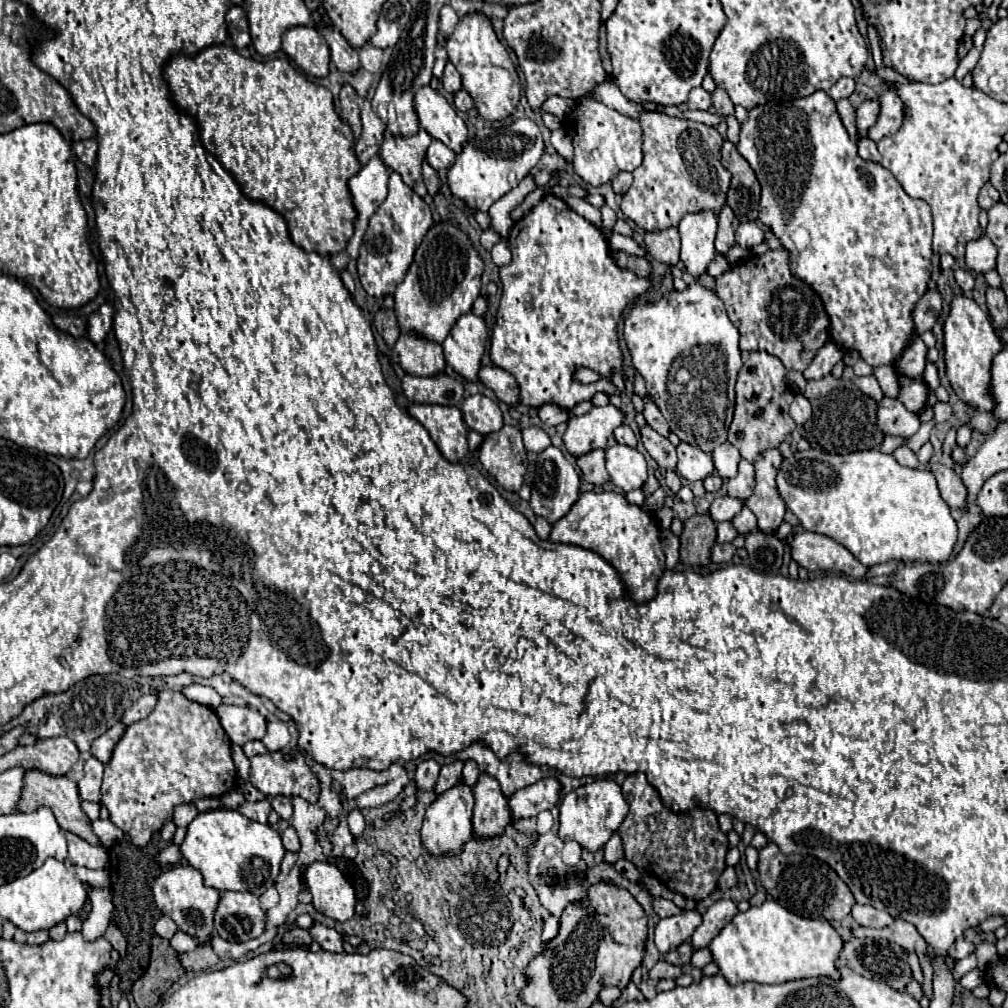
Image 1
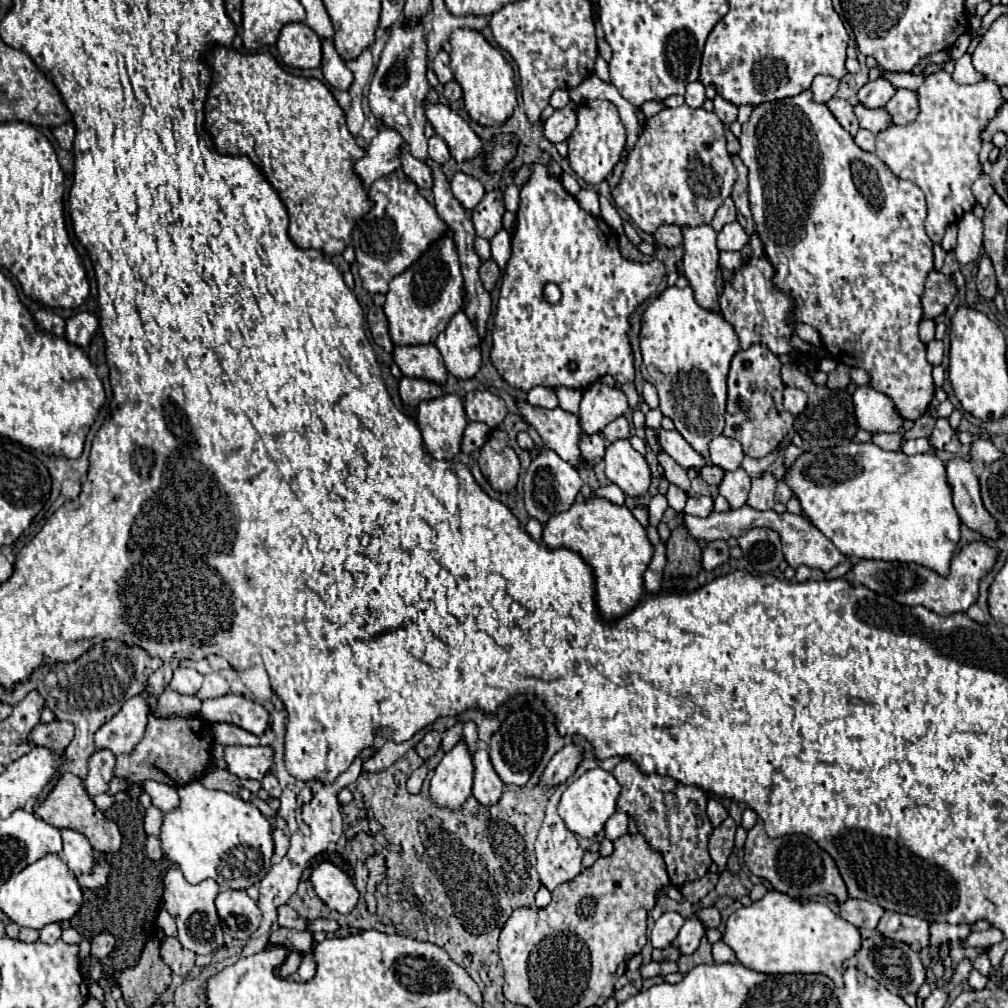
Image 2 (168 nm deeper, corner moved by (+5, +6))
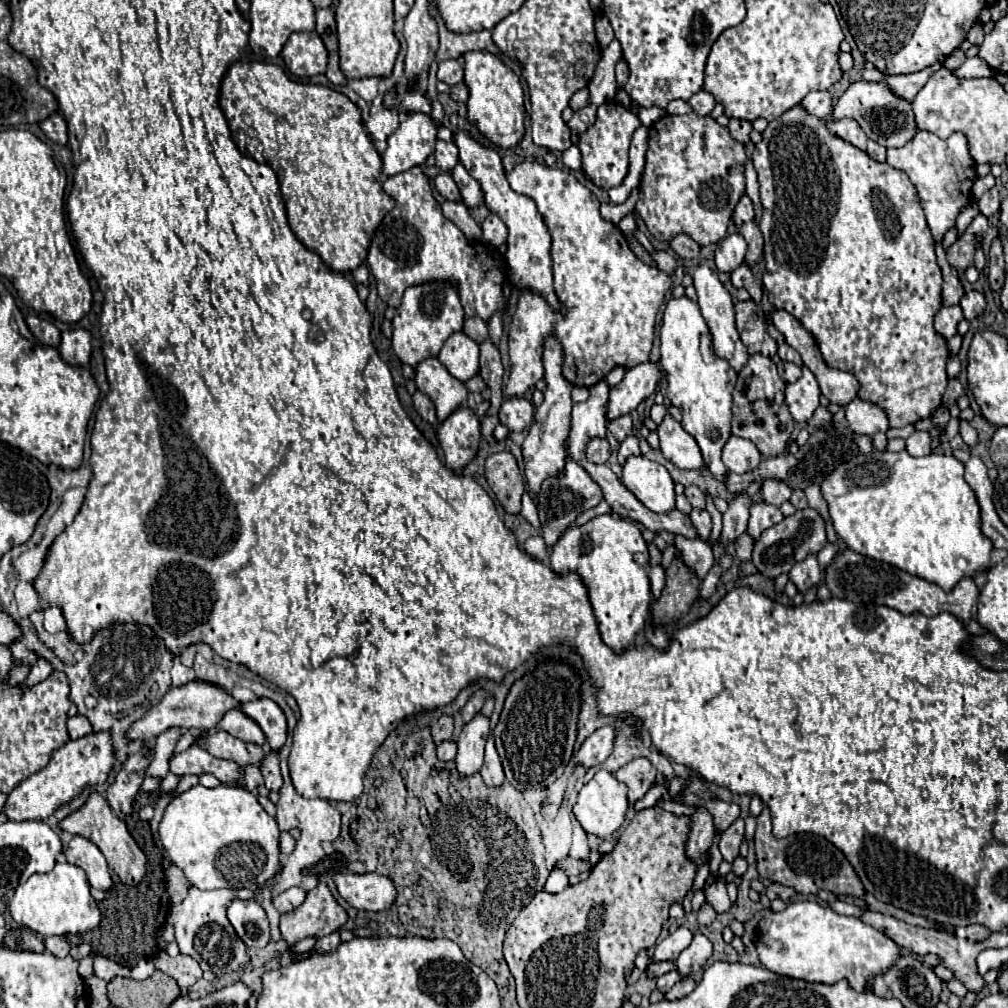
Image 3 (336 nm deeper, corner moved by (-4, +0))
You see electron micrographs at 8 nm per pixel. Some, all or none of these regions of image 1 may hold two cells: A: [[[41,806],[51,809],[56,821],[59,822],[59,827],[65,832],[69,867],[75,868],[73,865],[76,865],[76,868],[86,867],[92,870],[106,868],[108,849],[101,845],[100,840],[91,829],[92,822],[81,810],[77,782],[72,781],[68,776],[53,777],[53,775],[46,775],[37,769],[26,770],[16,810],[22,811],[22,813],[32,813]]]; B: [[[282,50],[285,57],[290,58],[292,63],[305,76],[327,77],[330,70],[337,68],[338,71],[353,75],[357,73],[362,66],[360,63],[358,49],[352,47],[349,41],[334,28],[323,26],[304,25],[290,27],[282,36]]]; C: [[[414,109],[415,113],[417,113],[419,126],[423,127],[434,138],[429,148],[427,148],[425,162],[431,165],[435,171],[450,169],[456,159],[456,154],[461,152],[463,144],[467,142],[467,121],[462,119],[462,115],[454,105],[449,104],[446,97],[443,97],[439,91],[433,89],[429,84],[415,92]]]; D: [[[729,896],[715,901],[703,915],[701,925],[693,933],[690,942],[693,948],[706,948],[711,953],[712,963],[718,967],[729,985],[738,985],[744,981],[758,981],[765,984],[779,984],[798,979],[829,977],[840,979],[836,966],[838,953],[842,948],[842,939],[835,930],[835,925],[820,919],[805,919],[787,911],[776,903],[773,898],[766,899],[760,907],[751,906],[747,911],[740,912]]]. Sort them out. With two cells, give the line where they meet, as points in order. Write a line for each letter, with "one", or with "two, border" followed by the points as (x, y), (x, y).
A: two, border (65, 832), (70, 831), (91, 843), (100, 844)
B: two, border (316, 26), (315, 28), (328, 45), (330, 64), (332, 66)
C: two, border (434, 138), (446, 144), (455, 154)
D: two, border (739, 911), (708, 943), (707, 947)

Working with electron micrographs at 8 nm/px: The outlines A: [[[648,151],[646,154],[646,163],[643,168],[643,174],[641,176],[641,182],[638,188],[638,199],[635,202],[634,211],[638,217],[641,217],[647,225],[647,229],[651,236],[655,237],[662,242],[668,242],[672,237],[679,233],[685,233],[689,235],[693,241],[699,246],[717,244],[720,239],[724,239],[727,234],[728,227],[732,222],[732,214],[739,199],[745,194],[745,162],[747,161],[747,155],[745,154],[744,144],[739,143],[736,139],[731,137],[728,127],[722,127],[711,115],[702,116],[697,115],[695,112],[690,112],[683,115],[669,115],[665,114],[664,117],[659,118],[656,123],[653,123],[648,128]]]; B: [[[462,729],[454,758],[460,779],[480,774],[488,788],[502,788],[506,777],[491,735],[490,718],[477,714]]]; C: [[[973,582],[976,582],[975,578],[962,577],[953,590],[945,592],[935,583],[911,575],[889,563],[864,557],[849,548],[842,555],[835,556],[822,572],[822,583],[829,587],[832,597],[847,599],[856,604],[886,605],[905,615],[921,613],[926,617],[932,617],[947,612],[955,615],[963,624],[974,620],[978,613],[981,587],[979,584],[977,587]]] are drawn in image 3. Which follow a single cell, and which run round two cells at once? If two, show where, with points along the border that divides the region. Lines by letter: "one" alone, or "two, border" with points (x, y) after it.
A: one
B: two, border (490, 734), (483, 748), (483, 763), (480, 773)
C: one

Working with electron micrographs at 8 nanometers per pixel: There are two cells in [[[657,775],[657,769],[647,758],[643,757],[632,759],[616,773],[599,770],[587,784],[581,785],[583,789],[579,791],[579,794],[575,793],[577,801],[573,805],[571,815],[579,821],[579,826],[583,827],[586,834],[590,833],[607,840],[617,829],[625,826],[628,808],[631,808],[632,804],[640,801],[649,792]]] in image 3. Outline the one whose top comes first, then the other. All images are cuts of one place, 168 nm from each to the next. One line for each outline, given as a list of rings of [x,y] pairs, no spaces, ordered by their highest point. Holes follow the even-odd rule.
[[[643,757],[632,759],[614,773],[618,781],[627,785],[628,802],[631,805],[640,801],[649,792],[657,775],[657,769]]]
[[[599,770],[587,784],[581,786],[583,789],[579,791],[579,794],[574,795],[577,801],[573,805],[571,815],[579,821],[579,826],[583,827],[586,834],[602,837],[604,840],[611,838],[617,829],[625,826],[625,816],[628,808],[631,808],[628,802],[627,785],[618,781],[614,773]]]

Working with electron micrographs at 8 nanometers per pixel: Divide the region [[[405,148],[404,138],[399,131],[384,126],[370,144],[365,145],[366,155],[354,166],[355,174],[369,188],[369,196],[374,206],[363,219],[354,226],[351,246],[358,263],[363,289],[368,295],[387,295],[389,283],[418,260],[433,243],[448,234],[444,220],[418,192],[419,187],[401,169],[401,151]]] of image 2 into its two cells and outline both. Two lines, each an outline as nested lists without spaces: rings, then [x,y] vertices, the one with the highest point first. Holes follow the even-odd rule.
[[[384,126],[370,144],[365,145],[366,155],[354,166],[355,174],[369,188],[376,179],[392,173],[401,166],[400,154],[405,148],[404,138],[399,131]]]
[[[401,167],[376,179],[369,187],[374,206],[354,226],[350,245],[354,248],[363,289],[370,296],[376,293],[387,295],[390,280],[409,269],[437,239],[450,231],[435,205],[428,203],[418,189]]]

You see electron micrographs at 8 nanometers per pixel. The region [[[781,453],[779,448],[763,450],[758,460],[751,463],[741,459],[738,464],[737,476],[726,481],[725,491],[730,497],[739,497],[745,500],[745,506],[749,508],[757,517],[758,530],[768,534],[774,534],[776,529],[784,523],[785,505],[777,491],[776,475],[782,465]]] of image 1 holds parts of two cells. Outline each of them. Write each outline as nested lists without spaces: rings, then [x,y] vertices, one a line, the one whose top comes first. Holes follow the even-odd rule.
[[[779,448],[763,450],[754,462],[755,485],[745,506],[757,517],[758,530],[774,534],[784,523],[785,505],[777,491],[776,475],[782,465]]]
[[[741,459],[738,464],[737,476],[726,481],[725,491],[730,497],[739,497],[740,500],[746,500],[752,495],[755,485],[754,463]]]

